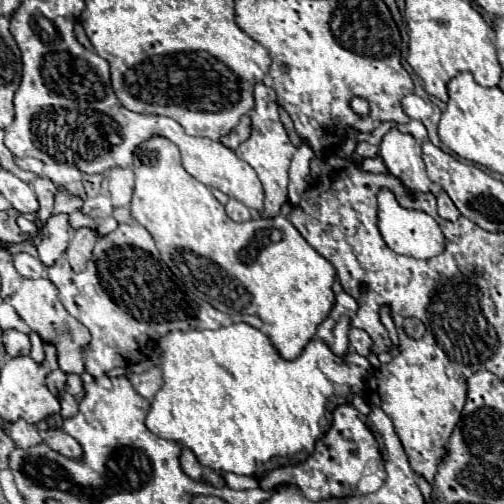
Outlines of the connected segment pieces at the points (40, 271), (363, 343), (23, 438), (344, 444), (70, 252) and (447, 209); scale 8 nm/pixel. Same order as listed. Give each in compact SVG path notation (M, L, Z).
M15 254L13 262L15 262L17 272L21 276L25 276L25 278L41 278L41 276L45 276L43 264L37 258L33 258L31 254Z
M352 327L349 332L349 344L357 354L369 356L371 354L371 338L367 332Z
M17 420L11 424L11 432L9 436L13 438L13 442L19 446L19 448L29 448L29 446L35 446L35 444L41 444L41 436L37 432L37 428L25 420Z
M343 404L333 412L333 424L329 432L315 444L315 452L303 464L275 468L259 482L259 486L271 492L281 484L295 484L303 492L303 496L307 496L307 500L319 502L327 498L377 492L383 480L385 468L379 454L379 444L367 428L365 416L357 412L351 404Z
M79 228L73 232L73 238L69 240L69 248L65 254L75 272L81 272L85 268L87 260L91 258L91 250L93 250L95 242L97 242L97 238L89 228Z
M441 192L441 194L437 196L437 212L439 212L441 218L451 220L451 222L455 222L455 220L459 218L459 210L455 208L455 204L451 202L451 198L449 198L445 192Z

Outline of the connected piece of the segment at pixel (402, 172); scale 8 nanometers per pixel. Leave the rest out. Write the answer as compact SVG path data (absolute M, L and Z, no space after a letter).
M391 128L379 144L379 154L387 170L401 178L407 188L419 192L431 190L431 180L427 178L425 164L421 160L421 144L411 134Z

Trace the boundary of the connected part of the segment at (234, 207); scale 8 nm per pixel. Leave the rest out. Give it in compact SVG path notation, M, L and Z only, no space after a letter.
M229 200L227 202L227 206L225 206L225 210L227 210L227 216L231 218L231 220L235 220L235 222L247 222L247 220L251 220L251 210L245 206L245 204L241 204L239 200Z

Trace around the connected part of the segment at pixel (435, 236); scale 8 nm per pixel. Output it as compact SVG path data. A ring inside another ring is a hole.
M379 190L379 230L383 240L397 252L413 258L433 258L445 250L445 236L439 224L425 212L403 208L391 190Z

